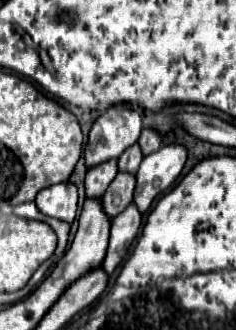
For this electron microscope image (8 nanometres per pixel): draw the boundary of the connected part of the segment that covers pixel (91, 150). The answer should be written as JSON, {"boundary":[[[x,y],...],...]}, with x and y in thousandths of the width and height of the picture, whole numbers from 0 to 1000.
{"boundary":[[[530,321],[462,327],[403,364],[377,400],[377,430],[360,448],[369,509],[504,479],[521,455],[538,455],[589,424],[597,394],[606,382],[589,339]]]}

